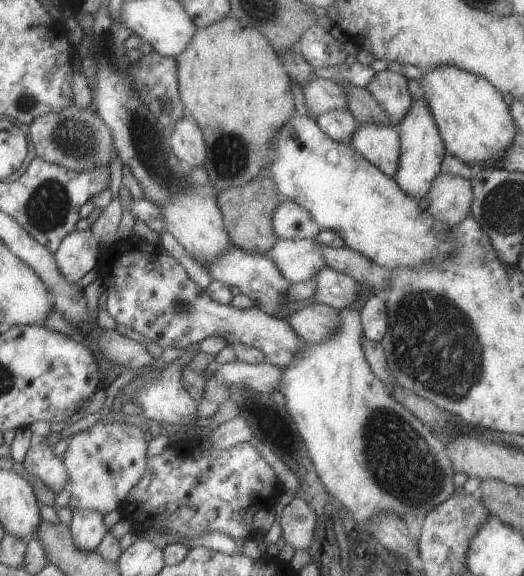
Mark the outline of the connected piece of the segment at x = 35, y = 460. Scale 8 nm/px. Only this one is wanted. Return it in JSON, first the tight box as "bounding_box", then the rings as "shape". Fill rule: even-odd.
{"bounding_box":[21,441,68,494],"shape":[[[46,441],[38,442],[29,446],[21,466],[26,474],[37,478],[53,494],[58,494],[68,482],[68,475],[62,459],[52,452],[53,444]]]}

